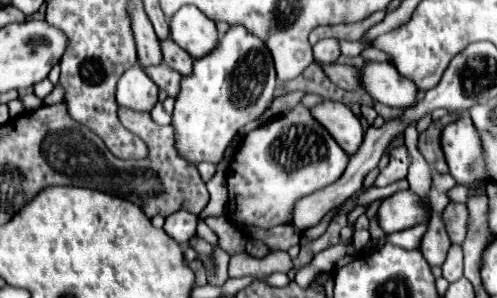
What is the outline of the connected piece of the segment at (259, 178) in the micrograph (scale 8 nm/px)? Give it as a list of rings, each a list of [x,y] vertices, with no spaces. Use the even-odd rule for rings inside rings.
[[[296,105],[292,111],[274,117],[244,135],[228,173],[228,219],[238,229],[248,225],[270,229],[288,223],[292,203],[338,181],[348,165],[348,159],[350,157],[332,139],[332,135],[316,123],[310,109]]]

